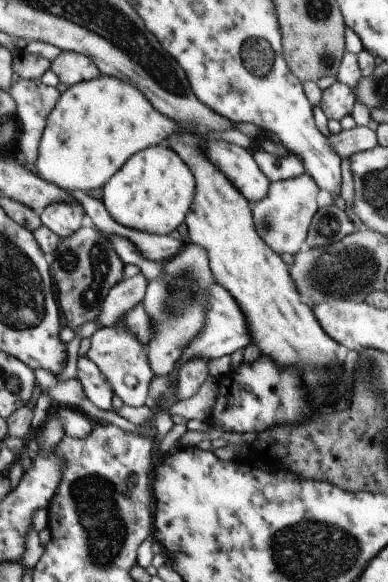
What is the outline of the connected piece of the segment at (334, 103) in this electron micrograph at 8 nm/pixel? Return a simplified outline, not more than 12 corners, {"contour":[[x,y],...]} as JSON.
{"contour":[[339,80],[322,92],[320,108],[328,120],[353,112],[355,90]]}

